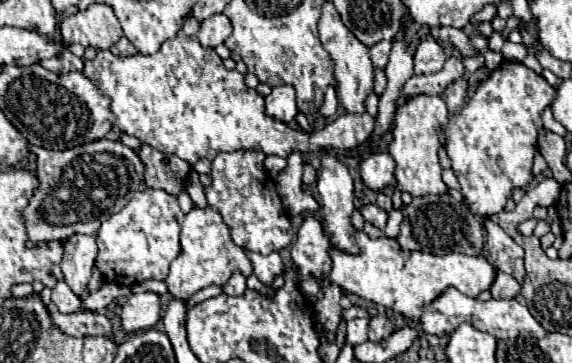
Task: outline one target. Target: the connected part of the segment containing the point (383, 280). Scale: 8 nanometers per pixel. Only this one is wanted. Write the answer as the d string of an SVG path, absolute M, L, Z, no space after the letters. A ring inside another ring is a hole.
M356 231L356 243L360 247L360 255L350 255L340 249L330 249L332 257L332 271L330 281L338 283L348 293L354 293L366 301L374 301L392 309L414 323L418 323L422 307L430 305L446 287L456 287L466 297L478 297L478 293L492 287L496 279L496 267L482 255L468 257L462 253L448 253L448 255L432 255L422 251L392 251L392 239L378 237L370 239L366 233Z

